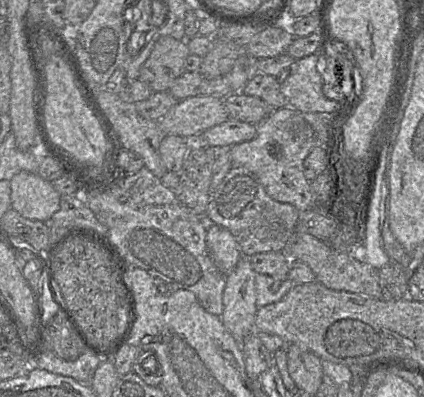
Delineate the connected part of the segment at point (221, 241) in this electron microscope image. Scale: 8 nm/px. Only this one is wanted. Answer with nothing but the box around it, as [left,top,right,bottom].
[206,225,243,276]

